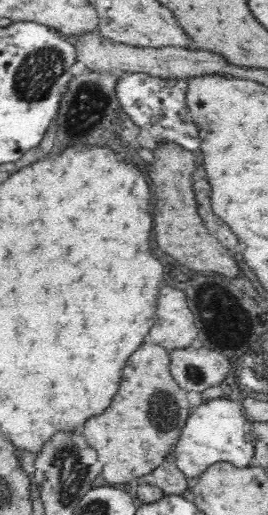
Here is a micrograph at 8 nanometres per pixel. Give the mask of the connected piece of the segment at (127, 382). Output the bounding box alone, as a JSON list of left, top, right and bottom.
[83,340,191,483]

